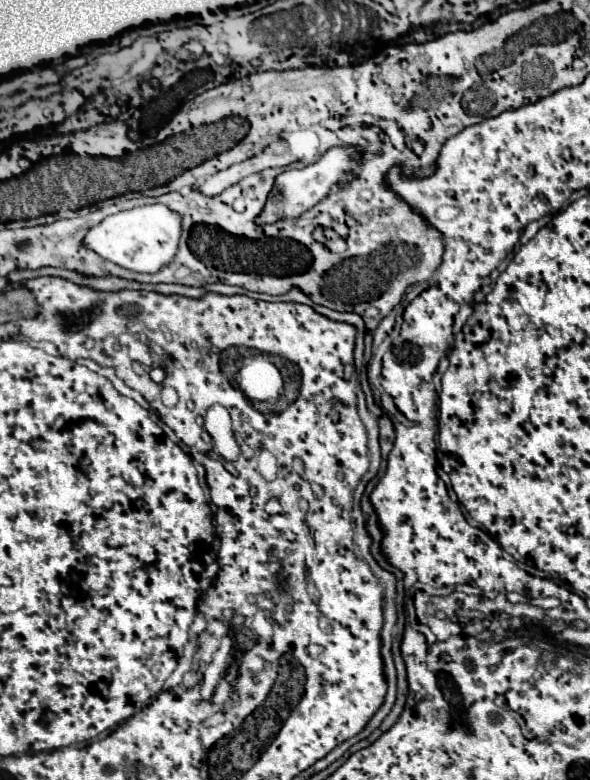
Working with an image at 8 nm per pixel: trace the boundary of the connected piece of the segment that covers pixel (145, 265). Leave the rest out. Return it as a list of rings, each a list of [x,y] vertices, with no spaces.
[[[154,204],[104,218],[88,232],[84,244],[98,252],[104,260],[110,260],[122,268],[130,268],[136,272],[158,272],[174,258],[180,232],[180,216],[162,204]]]

